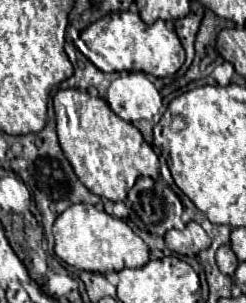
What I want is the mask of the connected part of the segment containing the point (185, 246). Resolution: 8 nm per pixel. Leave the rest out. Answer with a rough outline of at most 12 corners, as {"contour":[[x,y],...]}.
{"contour":[[190,221],[164,235],[168,249],[198,255],[210,247],[206,231]]}

